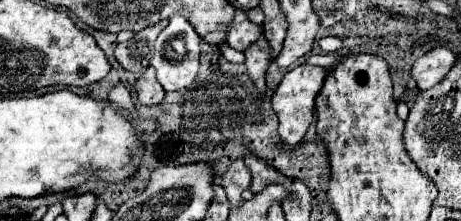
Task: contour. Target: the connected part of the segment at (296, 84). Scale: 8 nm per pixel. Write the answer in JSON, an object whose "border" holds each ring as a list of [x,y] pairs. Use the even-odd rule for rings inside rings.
{"border":[[[298,65],[296,69],[288,71],[280,85],[276,87],[272,95],[272,107],[278,115],[278,135],[280,141],[286,145],[298,145],[304,139],[304,133],[314,117],[314,97],[322,87],[322,81],[326,77],[326,69],[322,67],[310,67],[310,65]]]}

